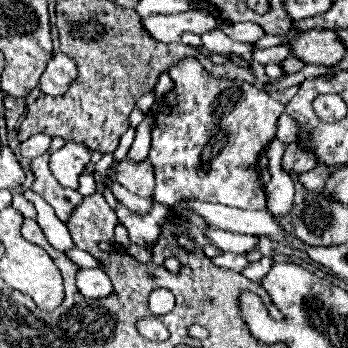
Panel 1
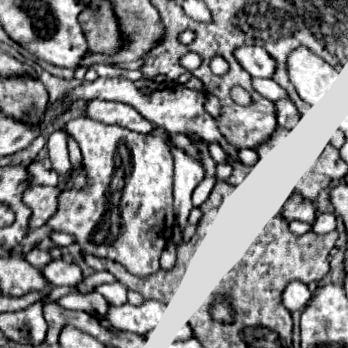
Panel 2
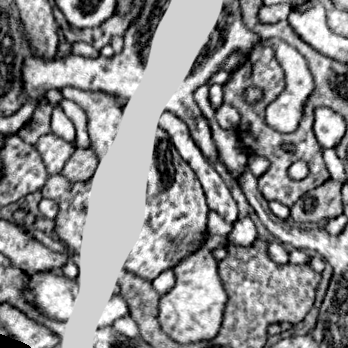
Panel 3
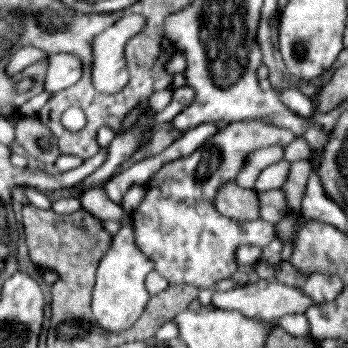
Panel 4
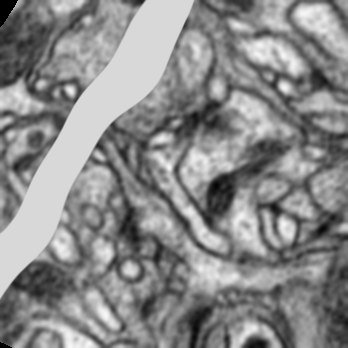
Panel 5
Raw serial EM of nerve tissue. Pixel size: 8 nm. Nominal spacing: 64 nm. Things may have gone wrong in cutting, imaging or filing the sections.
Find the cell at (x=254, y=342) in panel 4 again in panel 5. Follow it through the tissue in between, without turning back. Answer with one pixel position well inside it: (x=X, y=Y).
(x=281, y=56)

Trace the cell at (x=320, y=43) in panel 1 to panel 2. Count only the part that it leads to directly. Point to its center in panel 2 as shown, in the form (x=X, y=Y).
(x=18, y=277)

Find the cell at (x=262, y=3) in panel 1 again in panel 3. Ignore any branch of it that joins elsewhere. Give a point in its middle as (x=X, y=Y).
(x=31, y=337)

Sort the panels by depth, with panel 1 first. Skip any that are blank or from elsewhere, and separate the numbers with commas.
1, 2, 5, 3, 4

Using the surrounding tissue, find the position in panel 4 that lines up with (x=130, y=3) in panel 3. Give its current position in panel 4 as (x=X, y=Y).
(x=261, y=34)

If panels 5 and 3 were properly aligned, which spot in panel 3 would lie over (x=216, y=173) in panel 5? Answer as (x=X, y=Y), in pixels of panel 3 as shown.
(x=172, y=193)

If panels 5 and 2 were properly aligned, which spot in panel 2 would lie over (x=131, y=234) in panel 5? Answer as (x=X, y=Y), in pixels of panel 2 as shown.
(x=198, y=91)

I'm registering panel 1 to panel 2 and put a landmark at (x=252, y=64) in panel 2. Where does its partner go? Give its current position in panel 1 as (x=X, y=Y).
(x=89, y=279)

